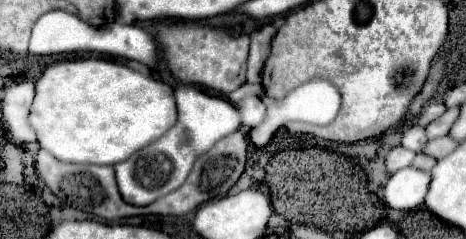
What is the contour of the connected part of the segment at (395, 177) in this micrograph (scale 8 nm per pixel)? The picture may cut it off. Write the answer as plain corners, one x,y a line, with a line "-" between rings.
414,166
402,168
390,176
384,186
384,202
394,210
412,210
424,204
432,174
416,170

